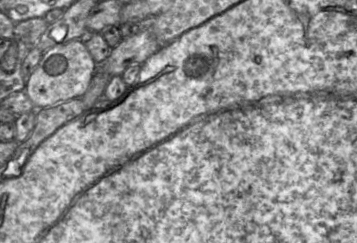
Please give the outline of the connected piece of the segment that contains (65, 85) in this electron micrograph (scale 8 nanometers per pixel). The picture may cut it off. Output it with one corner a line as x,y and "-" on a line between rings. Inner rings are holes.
75,39
45,51
26,82
25,92
36,109
43,109
72,99
81,99
88,90
99,65
86,47
84,39

